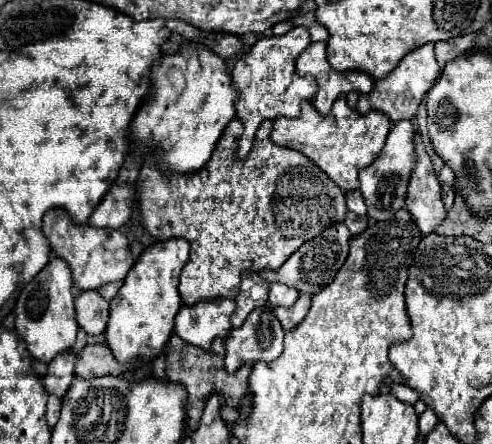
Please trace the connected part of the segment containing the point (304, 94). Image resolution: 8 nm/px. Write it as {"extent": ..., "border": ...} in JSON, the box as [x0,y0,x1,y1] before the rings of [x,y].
{"extent":[231,27,317,157],"border":[[[295,27],[281,37],[273,35],[273,37],[259,39],[251,47],[251,51],[235,63],[235,69],[231,73],[233,89],[239,89],[235,111],[245,127],[239,139],[239,149],[237,149],[239,155],[245,157],[249,153],[255,131],[261,125],[261,121],[265,119],[273,121],[277,117],[297,117],[301,113],[301,103],[313,99],[317,91],[315,79],[311,75],[299,77],[295,73],[295,59],[307,49],[309,43],[311,43],[309,31],[305,27]]]}

